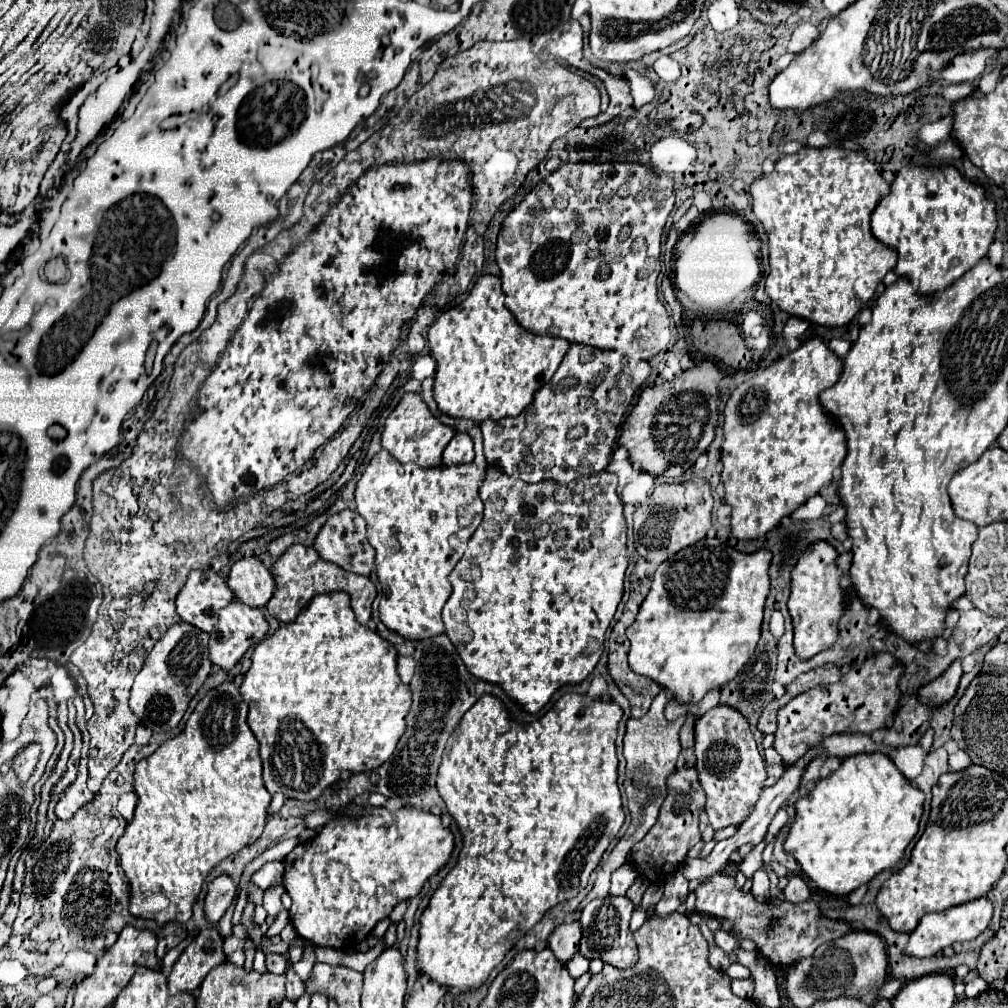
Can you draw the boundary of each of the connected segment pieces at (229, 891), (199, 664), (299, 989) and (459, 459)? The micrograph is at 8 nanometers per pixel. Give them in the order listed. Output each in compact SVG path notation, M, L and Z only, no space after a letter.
M218 876L208 884L208 894L204 900L204 918L212 924L216 924L224 912L228 910L228 906L232 904L232 900L236 898L236 886L230 878L226 876Z
M186 622L170 626L164 638L160 638L146 656L142 670L136 674L130 694L132 714L138 716L140 724L150 728L152 732L174 730L180 724L190 700L202 688L206 676L210 674L210 668L208 634L194 630L194 626Z
M288 968L286 970L286 976L288 976L288 984L286 984L286 998L296 1002L302 994L304 994L304 982Z
M456 434L450 444L444 450L444 464L454 466L454 464L468 464L474 460L474 450L472 450L472 440L468 434Z

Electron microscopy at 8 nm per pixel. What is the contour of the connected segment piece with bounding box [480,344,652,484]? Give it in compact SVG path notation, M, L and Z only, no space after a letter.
M572 344L554 378L538 390L522 416L502 418L502 422L482 422L488 466L496 466L504 474L518 476L524 482L554 480L560 484L606 470L622 418L634 392L650 372L652 368L646 360L632 366L616 352Z

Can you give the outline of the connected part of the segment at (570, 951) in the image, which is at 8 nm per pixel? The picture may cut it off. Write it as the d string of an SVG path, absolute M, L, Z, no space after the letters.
M578 922L570 924L560 924L550 936L548 936L548 948L556 956L558 962L568 962L576 952L578 952L578 942L580 942L582 930Z

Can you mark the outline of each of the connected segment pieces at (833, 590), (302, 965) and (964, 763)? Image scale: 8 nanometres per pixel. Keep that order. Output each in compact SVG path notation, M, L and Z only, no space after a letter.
M814 542L792 570L788 610L794 624L794 648L802 660L828 650L838 638L838 618L844 612L844 590L840 588L842 572L836 566L836 558L838 552L828 542Z
M306 946L306 948L304 948L304 958L302 958L300 962L294 962L290 968L292 968L294 972L298 972L298 976L300 976L302 980L308 980L308 974L310 974L310 970L312 970L314 964L316 964L314 950L312 950L312 946Z
M958 750L956 754L952 754L948 762L950 762L950 770L952 770L952 772L958 772L958 770L964 770L964 768L968 768L968 766L972 764L972 760L968 758L968 754L966 754L964 750Z

